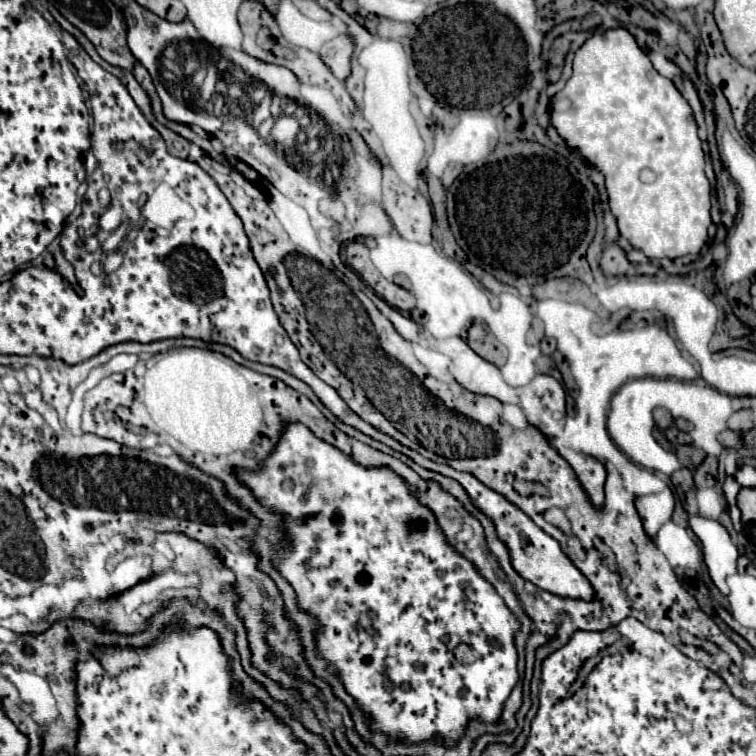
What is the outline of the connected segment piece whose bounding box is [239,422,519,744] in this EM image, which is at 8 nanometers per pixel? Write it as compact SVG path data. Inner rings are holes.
M295 422L295 424L287 426L287 430L283 432L283 438L279 440L279 446L271 452L271 458L267 458L267 462L257 472L239 470L239 480L245 482L253 490L253 494L257 496L257 500L263 506L267 506L275 512L281 512L285 516L287 534L293 538L293 544L289 550L281 552L281 560L277 562L277 568L297 590L299 606L305 612L319 618L319 622L323 624L323 632L317 638L319 654L325 660L329 660L329 664L339 672L339 676L345 684L345 690L371 716L373 730L385 732L395 738L403 738L407 742L421 742L421 740L427 740L427 738L433 738L435 734L439 734L445 738L445 744L455 744L463 736L463 730L465 730L465 724L469 722L469 718L477 716L485 722L499 720L503 702L507 700L509 692L513 690L513 686L519 680L517 650L513 644L513 636L519 630L519 622L511 614L511 610L505 606L503 598L495 592L495 588L475 570L475 566L469 560L465 560L463 556L459 556L447 544L447 540L439 532L439 526L437 526L431 510L427 510L425 506L421 506L417 502L417 498L411 494L409 486L395 472L391 472L389 468L363 468L363 466L351 462L351 458L347 458L343 452L333 450L333 446L315 438L315 434L311 434L311 430L307 430L307 426ZM461 642L469 644L477 652L477 660L469 666L457 664L457 660L453 656L455 646Z

